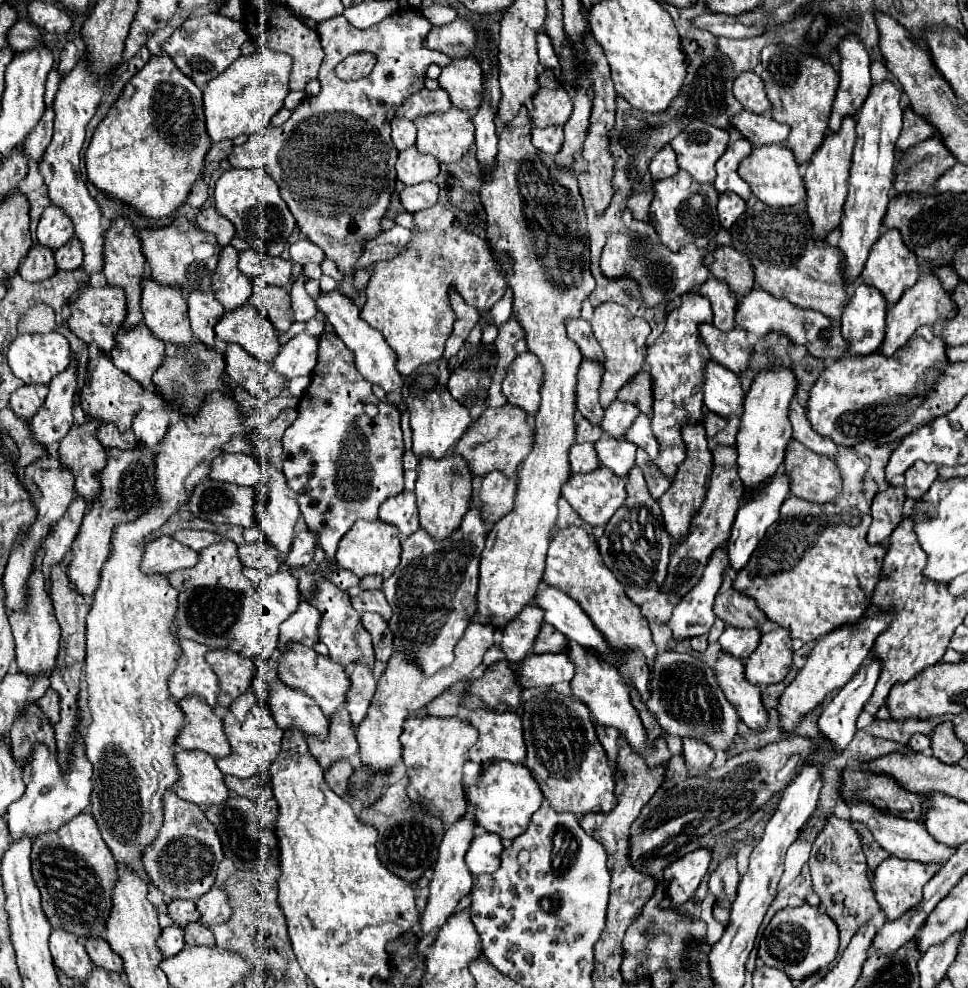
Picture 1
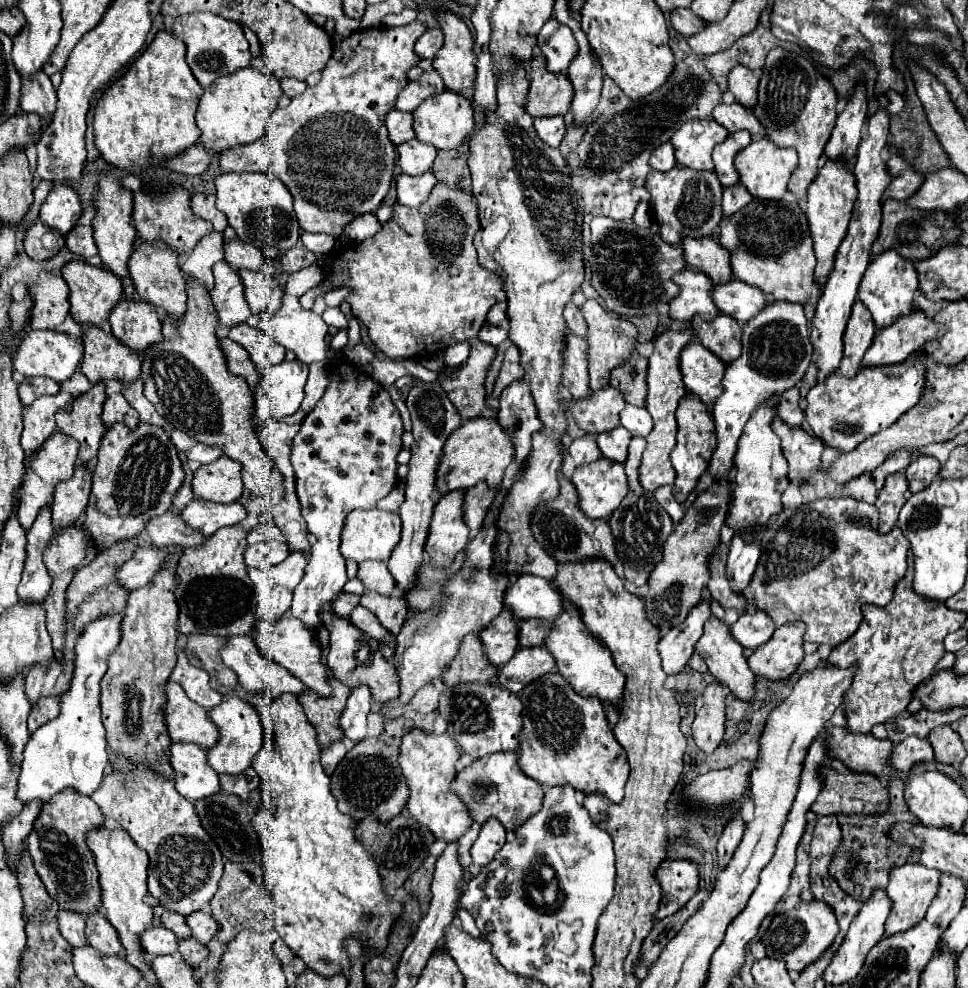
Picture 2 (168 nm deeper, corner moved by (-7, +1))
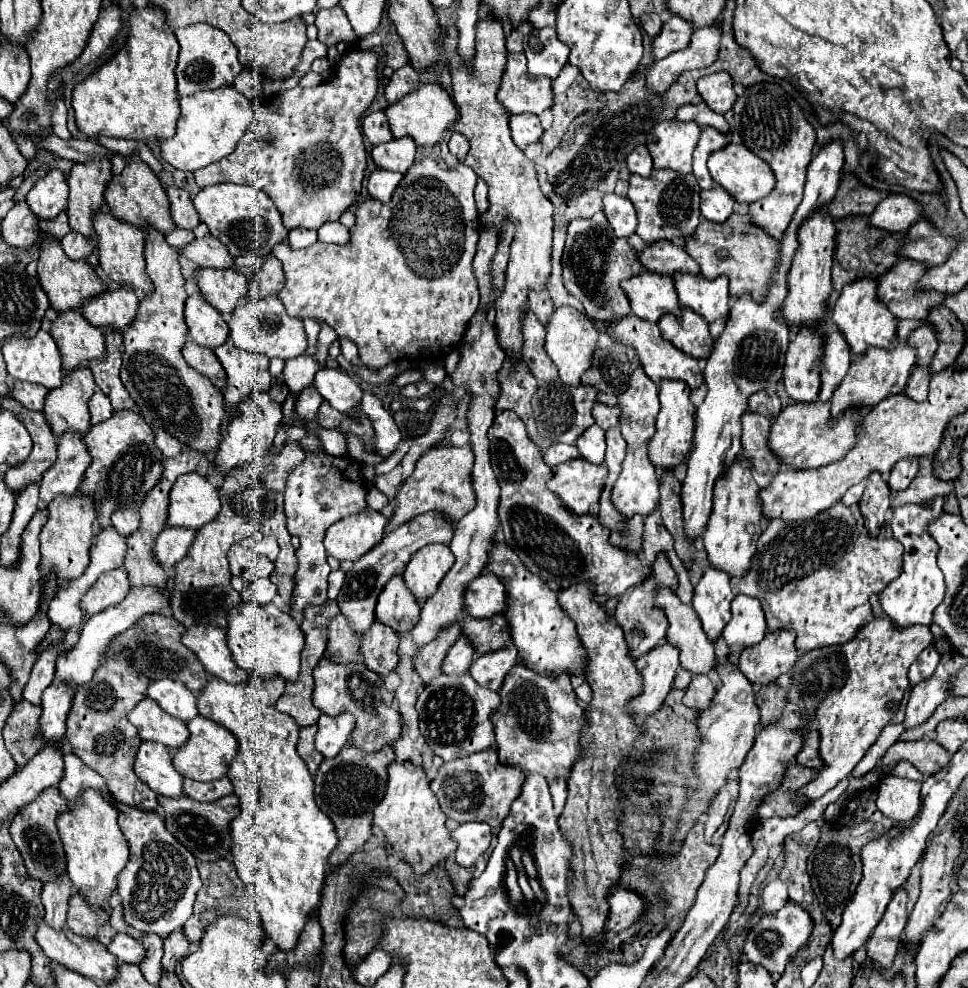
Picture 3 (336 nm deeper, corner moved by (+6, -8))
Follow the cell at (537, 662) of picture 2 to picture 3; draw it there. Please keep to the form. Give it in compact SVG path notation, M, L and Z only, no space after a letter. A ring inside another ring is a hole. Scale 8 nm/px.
M507 645L503 649L495 649L491 653L477 657L469 667L469 675L479 685L491 691L499 691L505 675L513 665L517 665L517 649L513 645Z

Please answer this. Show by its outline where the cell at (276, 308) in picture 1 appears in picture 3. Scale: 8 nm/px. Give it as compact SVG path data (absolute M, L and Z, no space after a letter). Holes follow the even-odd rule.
M195 269L195 285L203 299L229 319L237 301L247 295L247 277L235 269Z

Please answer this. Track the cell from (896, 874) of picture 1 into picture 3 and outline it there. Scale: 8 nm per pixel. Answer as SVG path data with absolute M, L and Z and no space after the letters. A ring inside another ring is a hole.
M899 889L879 925L873 929L873 935L867 941L867 957L879 963L883 969L891 969L897 949L901 945L901 933L907 925L907 893Z

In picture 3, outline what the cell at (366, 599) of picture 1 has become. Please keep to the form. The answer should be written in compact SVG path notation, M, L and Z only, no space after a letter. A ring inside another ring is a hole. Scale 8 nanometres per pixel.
M375 621L367 631L367 637L363 637L361 641L363 665L381 677L389 675L399 663L397 643L399 643L399 637L395 635L395 631Z

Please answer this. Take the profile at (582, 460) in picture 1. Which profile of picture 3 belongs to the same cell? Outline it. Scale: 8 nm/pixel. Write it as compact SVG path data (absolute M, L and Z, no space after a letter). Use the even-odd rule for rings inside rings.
M553 443L545 453L543 453L543 459L549 467L555 467L563 461L571 461L579 457L579 451L575 449L575 445L567 445L567 443Z

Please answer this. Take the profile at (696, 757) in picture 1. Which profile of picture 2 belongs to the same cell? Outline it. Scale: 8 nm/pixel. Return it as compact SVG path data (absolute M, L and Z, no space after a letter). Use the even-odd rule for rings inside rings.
M708 686L704 690L704 700L702 700L702 708L696 712L696 718L692 722L692 738L696 742L696 746L706 752L712 754L722 738L724 738L724 696L730 694L726 688L722 686Z

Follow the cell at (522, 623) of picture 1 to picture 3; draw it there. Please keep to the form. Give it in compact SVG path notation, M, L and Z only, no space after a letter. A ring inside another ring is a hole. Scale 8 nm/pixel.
M459 637L459 641L447 651L447 657L443 659L443 673L447 673L447 675L467 673L469 667L471 667L473 657L475 657L475 651L471 649L469 641L465 637ZM463 651L467 655L463 655Z

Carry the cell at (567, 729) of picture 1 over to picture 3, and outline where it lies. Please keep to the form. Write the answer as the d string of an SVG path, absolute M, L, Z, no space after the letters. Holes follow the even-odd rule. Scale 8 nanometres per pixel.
M515 665L511 673L507 673L499 695L501 705L491 715L499 761L519 765L527 773L541 773L549 783L557 777L569 777L571 765L581 753L579 733L585 723L583 707L577 705L569 675L549 677L533 673L525 665Z

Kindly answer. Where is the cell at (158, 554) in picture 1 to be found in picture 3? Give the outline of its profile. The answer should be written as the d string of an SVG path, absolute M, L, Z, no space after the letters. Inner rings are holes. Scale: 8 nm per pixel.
M113 569L103 573L93 585L91 589L87 589L87 593L81 597L79 607L83 613L97 615L103 609L107 609L109 605L115 605L119 601L123 601L123 597L129 591L129 577L123 569Z

